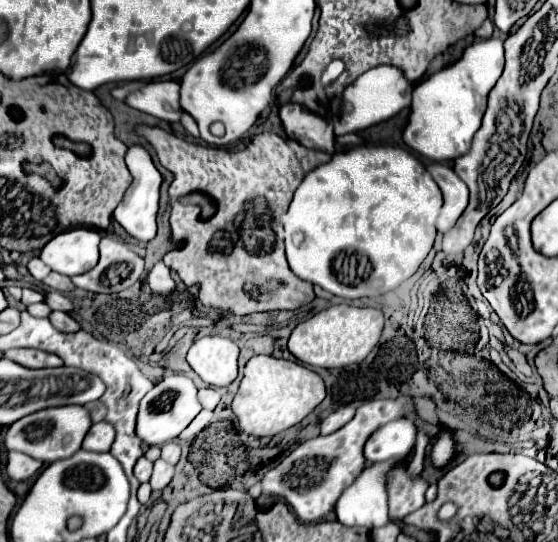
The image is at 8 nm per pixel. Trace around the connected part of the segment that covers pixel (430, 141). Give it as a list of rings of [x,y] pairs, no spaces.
[[[484,39],[464,49],[462,57],[432,73],[412,91],[412,113],[404,129],[404,143],[432,161],[452,161],[468,153],[474,133],[480,127],[486,97],[504,69],[504,47],[500,39]]]

